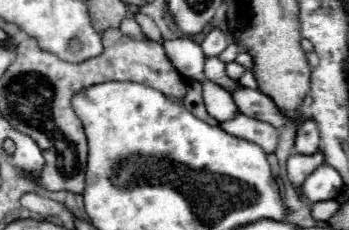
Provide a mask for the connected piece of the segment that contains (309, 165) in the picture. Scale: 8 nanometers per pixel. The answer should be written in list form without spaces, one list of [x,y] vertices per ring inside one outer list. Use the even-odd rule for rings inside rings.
[[[322,150],[312,154],[312,156],[304,156],[304,154],[294,154],[288,158],[288,178],[290,182],[300,188],[304,184],[304,180],[318,168],[324,164],[324,154]]]

